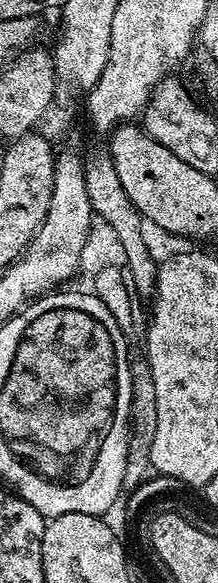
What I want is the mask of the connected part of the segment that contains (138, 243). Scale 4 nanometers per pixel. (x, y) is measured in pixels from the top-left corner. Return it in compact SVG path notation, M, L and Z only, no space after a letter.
M108 152L97 154L90 160L87 159L84 164L84 173L86 175L86 194L89 195L89 201L92 212L105 218L110 226L116 230L128 263L126 272L129 274L130 284L133 286L134 292L140 298L150 298L155 291L155 280L159 274L159 265L154 261L152 250L148 249L144 235L145 225L142 214L135 209L135 204L129 199L129 195L125 192L125 187L121 184L121 179L117 176L115 164L113 164L111 156Z

